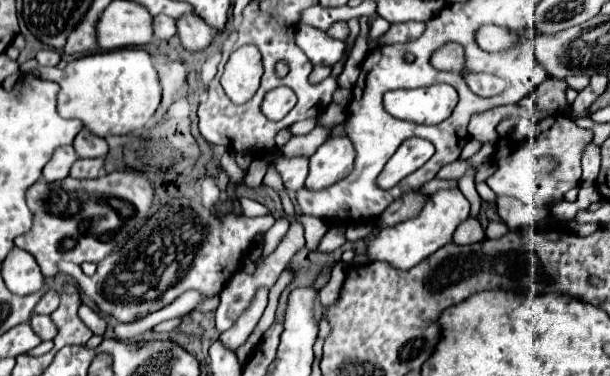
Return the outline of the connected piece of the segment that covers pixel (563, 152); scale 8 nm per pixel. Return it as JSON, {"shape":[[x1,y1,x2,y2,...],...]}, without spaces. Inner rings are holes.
{"shape":[[556,113,556,115,550,115,542,121,538,121,532,129,532,139,526,143,526,147,530,147,534,159,538,159,542,155,556,157,558,159,558,171,554,175,550,175,548,179,544,179,544,185,538,187,536,195,520,195,520,197,514,197,514,199,522,201,524,205,532,205,536,209,546,209,546,211,550,211,556,203,564,201,564,193,568,189,580,185,580,179,582,179,582,153,588,147,588,143,592,143,592,139,594,139,594,133,590,129,578,127,576,121,568,115,564,115,564,113]]}

